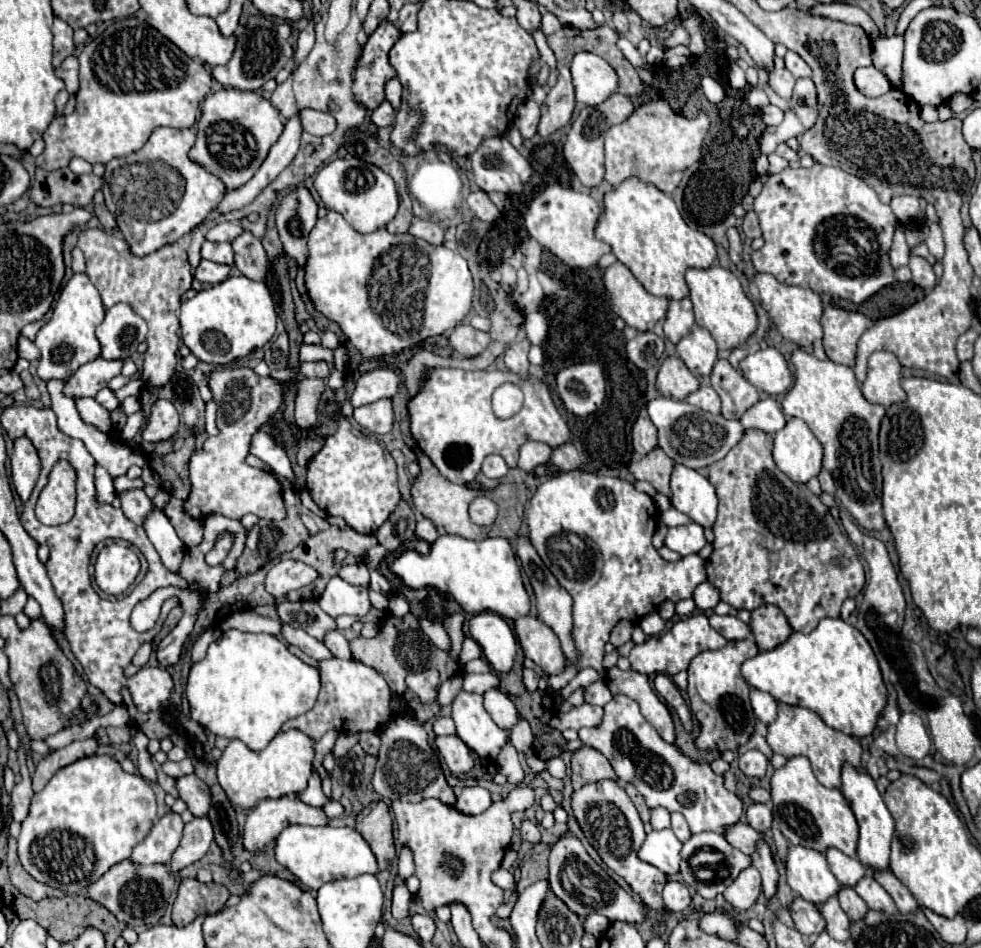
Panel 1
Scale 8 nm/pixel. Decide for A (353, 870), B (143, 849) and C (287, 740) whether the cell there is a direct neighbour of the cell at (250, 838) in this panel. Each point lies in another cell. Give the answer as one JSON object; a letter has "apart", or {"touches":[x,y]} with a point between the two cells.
{"A":{"touches":[299,824]},"B":"apart","C":{"touches":[271,798]}}

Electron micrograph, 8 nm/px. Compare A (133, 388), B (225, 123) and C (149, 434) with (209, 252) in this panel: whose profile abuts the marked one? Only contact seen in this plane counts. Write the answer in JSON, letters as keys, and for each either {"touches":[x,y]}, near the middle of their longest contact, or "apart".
{"A":"apart","B":"apart","C":"apart"}

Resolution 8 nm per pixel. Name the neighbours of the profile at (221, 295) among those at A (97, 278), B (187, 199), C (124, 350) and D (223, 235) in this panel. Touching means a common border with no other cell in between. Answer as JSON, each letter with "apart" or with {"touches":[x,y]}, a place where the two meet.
{"A":{"touches":[179,322]},"B":"apart","C":"apart","D":"apart"}

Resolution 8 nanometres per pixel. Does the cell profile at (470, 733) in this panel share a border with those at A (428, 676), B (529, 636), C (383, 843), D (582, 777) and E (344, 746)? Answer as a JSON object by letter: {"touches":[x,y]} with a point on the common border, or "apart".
{"A":"apart","B":"apart","C":"apart","D":"apart","E":"apart"}

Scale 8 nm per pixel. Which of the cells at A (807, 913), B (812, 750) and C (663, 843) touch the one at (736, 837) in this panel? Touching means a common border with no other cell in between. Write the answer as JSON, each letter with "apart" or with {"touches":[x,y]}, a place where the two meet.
{"A":"apart","B":"apart","C":"apart"}

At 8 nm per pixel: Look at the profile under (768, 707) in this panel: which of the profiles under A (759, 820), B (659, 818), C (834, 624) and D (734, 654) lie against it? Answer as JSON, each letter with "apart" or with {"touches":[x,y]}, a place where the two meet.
{"A":"apart","B":"apart","C":{"touches":[766,693]},"D":{"touches":[751,704]}}

